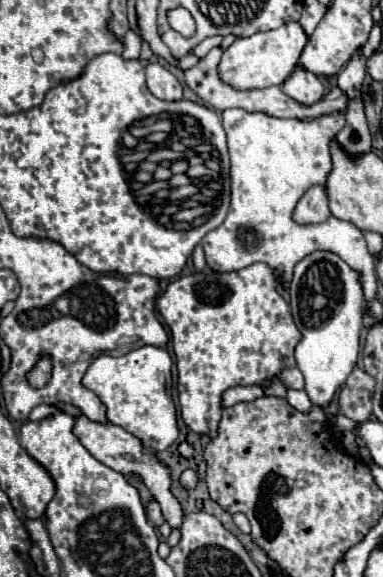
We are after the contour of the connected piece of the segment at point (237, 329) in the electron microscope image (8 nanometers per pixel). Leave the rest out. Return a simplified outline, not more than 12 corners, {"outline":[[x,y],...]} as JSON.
{"outline":[[273,269],[179,277],[171,329],[187,427],[215,437],[221,393],[295,367]]}

